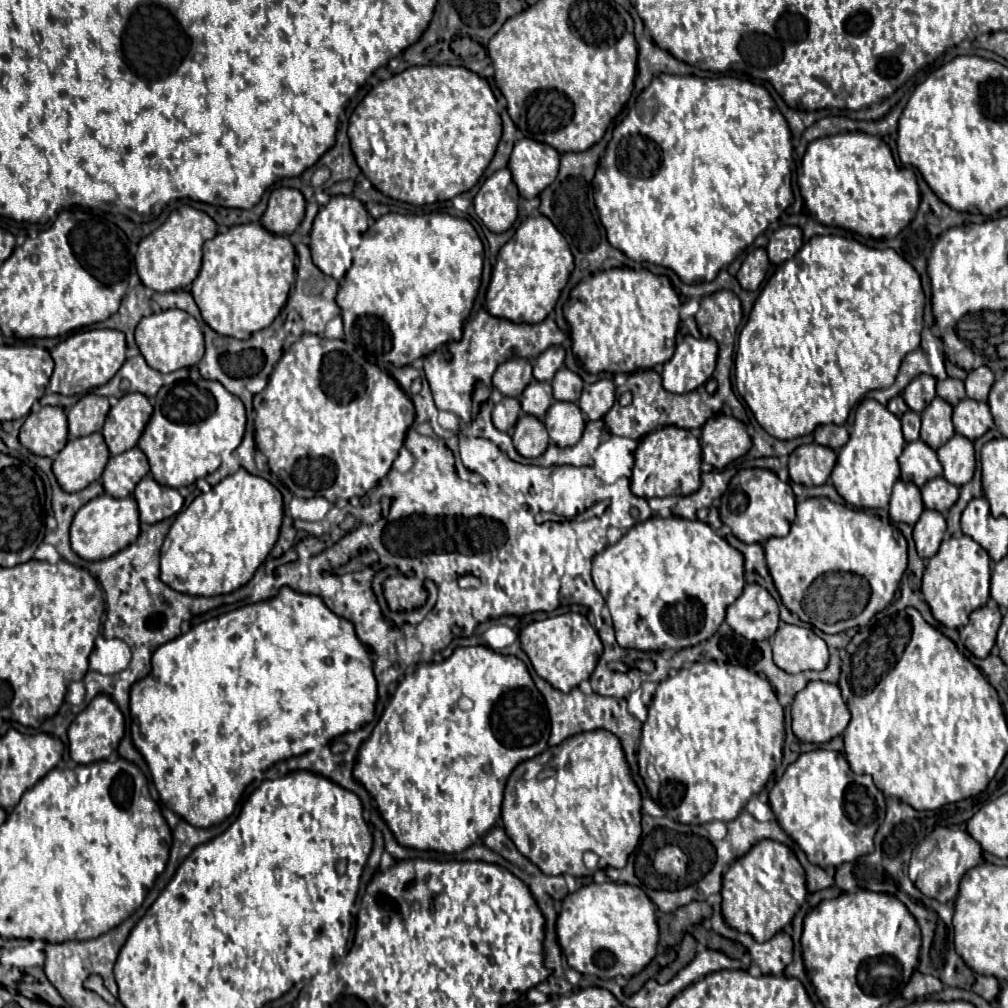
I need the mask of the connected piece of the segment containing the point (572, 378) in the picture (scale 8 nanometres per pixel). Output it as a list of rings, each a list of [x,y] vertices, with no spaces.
[[[562,367],[552,379],[552,389],[554,389],[554,399],[578,403],[582,393],[582,379],[574,371]]]

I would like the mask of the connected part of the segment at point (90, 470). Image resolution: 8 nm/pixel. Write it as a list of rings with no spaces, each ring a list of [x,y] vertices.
[[[92,433],[88,437],[70,439],[56,455],[52,473],[66,493],[76,493],[100,479],[108,459],[110,453],[104,445],[104,437],[100,433]]]

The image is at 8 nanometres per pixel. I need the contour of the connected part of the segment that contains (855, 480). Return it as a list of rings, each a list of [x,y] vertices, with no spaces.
[[[864,399],[856,409],[854,427],[848,443],[840,449],[836,467],[832,471],[832,483],[846,503],[858,509],[886,509],[892,493],[892,485],[900,477],[898,457],[904,449],[904,435],[896,415],[888,413],[884,405],[872,399]]]

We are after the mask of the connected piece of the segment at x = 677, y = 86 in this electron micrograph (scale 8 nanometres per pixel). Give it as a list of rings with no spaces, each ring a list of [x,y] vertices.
[[[660,75],[660,77],[654,77],[650,87],[646,87],[638,95],[626,119],[614,129],[614,135],[608,143],[606,155],[600,161],[600,167],[596,171],[592,185],[596,185],[594,201],[596,201],[600,221],[606,227],[606,235],[612,247],[620,249],[632,261],[646,261],[660,267],[668,267],[684,283],[696,283],[696,281],[702,283],[702,281],[712,281],[722,267],[730,265],[738,253],[750,247],[754,239],[760,233],[764,233],[766,227],[782,215],[782,211],[794,199],[790,181],[792,181],[792,135],[790,135],[784,115],[776,109],[776,103],[772,101],[770,93],[762,85],[742,81],[731,75],[718,77],[718,79],[702,79],[694,75]]]

